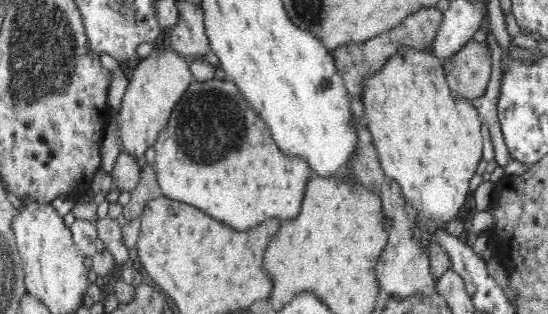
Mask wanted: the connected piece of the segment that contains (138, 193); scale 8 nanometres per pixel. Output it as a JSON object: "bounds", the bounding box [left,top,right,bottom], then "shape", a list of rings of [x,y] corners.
{"bounds":[121,164,162,222],"shape":[[[146,164],[139,178],[139,185],[131,191],[131,201],[123,206],[121,221],[130,222],[133,219],[140,218],[145,206],[154,199],[162,196],[157,182],[154,165]]]}

